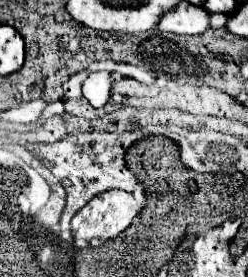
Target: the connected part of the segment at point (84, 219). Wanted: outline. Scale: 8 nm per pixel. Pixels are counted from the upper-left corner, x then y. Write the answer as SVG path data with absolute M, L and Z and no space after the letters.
M111 189L99 193L81 211L75 213L71 221L73 235L85 241L113 239L113 227L115 231L123 231L131 223L131 219L141 211L139 205L137 207L125 205L137 205L133 195L127 191Z

